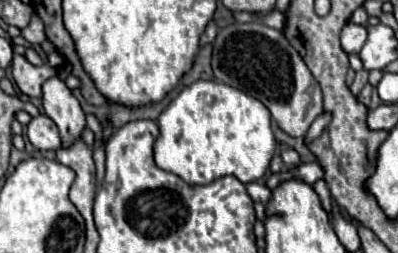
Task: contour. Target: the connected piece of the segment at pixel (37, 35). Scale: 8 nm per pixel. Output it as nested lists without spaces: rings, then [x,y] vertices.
[[[34,17],[34,19],[30,21],[30,25],[22,29],[22,37],[24,37],[28,43],[40,45],[42,41],[46,41],[46,35],[44,35],[44,23],[42,23],[38,17]]]

